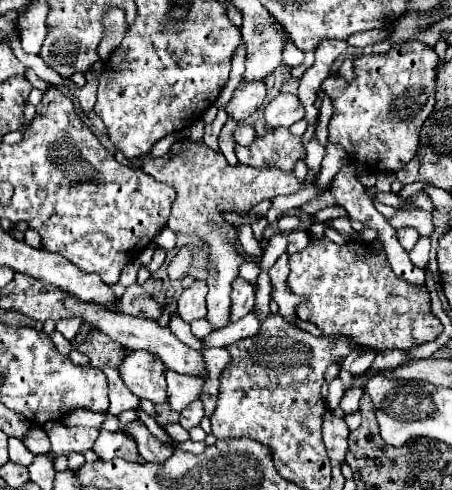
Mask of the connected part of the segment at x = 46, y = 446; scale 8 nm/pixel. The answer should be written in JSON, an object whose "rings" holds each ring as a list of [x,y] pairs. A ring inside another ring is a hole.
{"rings":[[[33,424],[29,432],[31,434],[27,436],[27,442],[25,442],[27,448],[31,448],[35,454],[49,454],[51,452],[51,442],[49,442],[47,434],[41,430],[41,426]]]}

